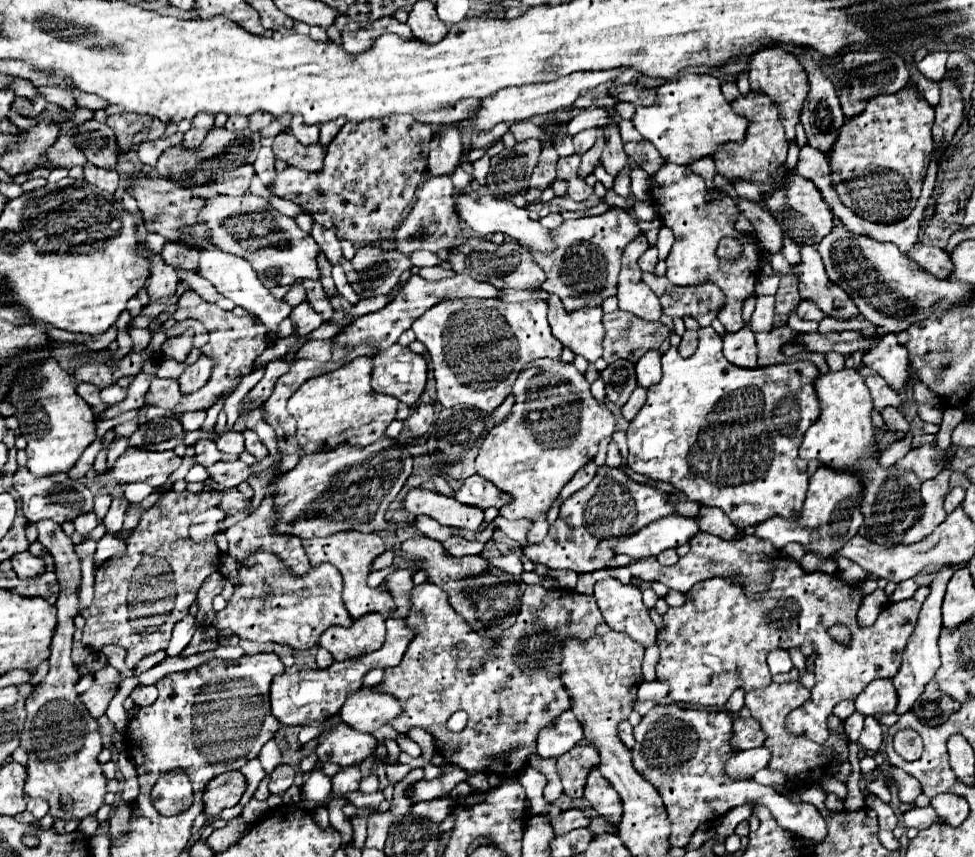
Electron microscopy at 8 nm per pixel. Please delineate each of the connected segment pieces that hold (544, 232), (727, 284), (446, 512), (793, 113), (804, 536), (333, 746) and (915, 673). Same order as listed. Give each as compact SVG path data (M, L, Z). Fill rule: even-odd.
M456 193L456 209L458 215L464 223L468 223L476 233L484 235L492 235L492 233L504 233L510 239L516 239L522 247L530 249L530 251L538 251L538 253L552 253L556 247L556 241L552 239L550 229L542 227L538 221L534 221L526 209L516 207L514 203L498 197L498 195L484 195L482 199L476 199L470 193Z
M666 163L650 181L652 181L652 191L650 191L652 201L664 225L670 227L676 237L676 243L668 255L670 269L666 271L666 277L674 285L700 285L700 283L718 285L726 295L724 309L720 311L718 319L728 333L740 331L744 327L742 305L746 297L754 293L754 285L760 269L760 255L754 249L754 245L748 241L748 237L734 229L734 223L740 215L734 199L730 199L728 195L708 193L704 179L692 173L690 167ZM722 237L734 237L742 243L740 257L734 259L716 257L716 245L720 243Z
M410 489L406 509L414 517L428 515L436 519L440 525L468 531L476 531L484 521L484 509L466 507L458 503L454 497L446 497L428 489Z
M770 47L770 49L762 49L752 57L752 69L750 69L750 87L754 93L764 93L768 95L780 109L780 121L786 129L786 139L788 143L796 141L796 125L800 121L800 113L802 113L802 105L808 97L810 85L808 85L808 77L806 71L802 69L802 65L798 63L798 59L790 53L786 53L780 47Z
M820 467L810 477L808 497L800 513L800 519L790 521L782 517L770 517L768 521L756 525L756 537L770 539L778 549L782 549L790 541L796 541L802 543L806 551L816 553L820 559L836 559L838 549L842 549L842 545L846 545L846 541L850 541L864 525L864 517L860 513L860 499L862 499L862 487L856 475Z
M338 723L336 727L332 727L328 733L322 733L318 737L320 745L316 749L318 761L332 761L340 767L346 765L360 765L366 759L374 759L378 763L386 763L386 765L394 765L396 761L392 761L388 755L378 755L376 747L378 741L374 737L370 737L368 733L358 733L354 729L350 729L346 723Z
M952 565L940 569L938 573L934 573L934 581L930 585L930 595L926 597L920 617L918 617L918 625L914 629L914 633L908 639L906 651L904 651L904 661L902 667L898 671L898 675L892 679L896 693L898 693L898 707L896 713L902 715L906 711L912 709L912 705L918 701L918 697L924 693L924 687L930 683L930 679L936 675L936 671L940 669L940 653L938 653L938 637L940 637L940 629L942 629L942 599L944 599L944 591L946 591L946 583L952 577Z

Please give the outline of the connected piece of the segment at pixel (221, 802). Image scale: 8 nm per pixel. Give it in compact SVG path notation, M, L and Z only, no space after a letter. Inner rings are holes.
M230 771L214 777L204 789L204 813L214 817L226 807L234 807L246 791L246 779L240 771Z

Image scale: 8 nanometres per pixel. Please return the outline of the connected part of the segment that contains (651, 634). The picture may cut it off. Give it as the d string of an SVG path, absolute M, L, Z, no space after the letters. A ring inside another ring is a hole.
M604 579L596 583L594 597L604 621L614 631L626 631L626 635L644 647L656 641L656 625L648 617L648 609L642 603L642 591L638 587L624 585L616 579Z

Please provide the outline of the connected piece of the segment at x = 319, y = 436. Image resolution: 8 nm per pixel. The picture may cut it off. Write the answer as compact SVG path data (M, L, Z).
M356 357L344 367L308 379L288 401L288 413L298 423L296 439L304 453L328 451L338 445L370 445L384 437L386 427L394 421L398 399L374 393L370 385L372 357Z

